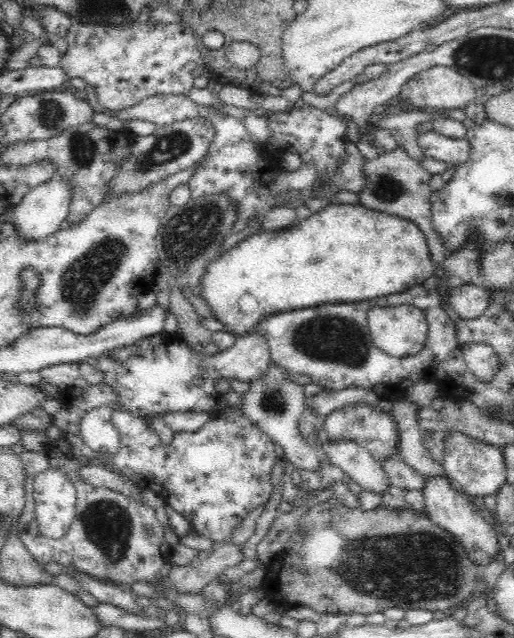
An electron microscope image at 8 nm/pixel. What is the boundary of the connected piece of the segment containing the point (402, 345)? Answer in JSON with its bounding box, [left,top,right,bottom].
[367,304,427,357]

